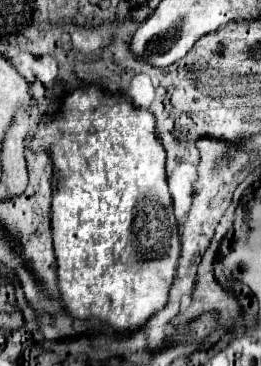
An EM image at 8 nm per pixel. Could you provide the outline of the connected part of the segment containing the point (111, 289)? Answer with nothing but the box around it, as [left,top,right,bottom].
[32,86,180,334]

